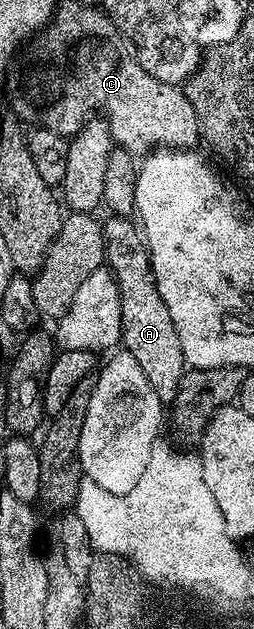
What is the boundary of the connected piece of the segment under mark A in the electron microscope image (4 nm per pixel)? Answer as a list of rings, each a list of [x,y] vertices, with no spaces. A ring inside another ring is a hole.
[[[110,215],[103,224],[105,233],[105,258],[119,286],[121,299],[121,344],[130,352],[161,401],[172,402],[177,396],[179,382],[187,370],[175,322],[167,314],[167,306],[157,289],[157,279],[149,261],[149,249],[138,225],[124,216]],[[133,223],[133,224],[132,224]]]

